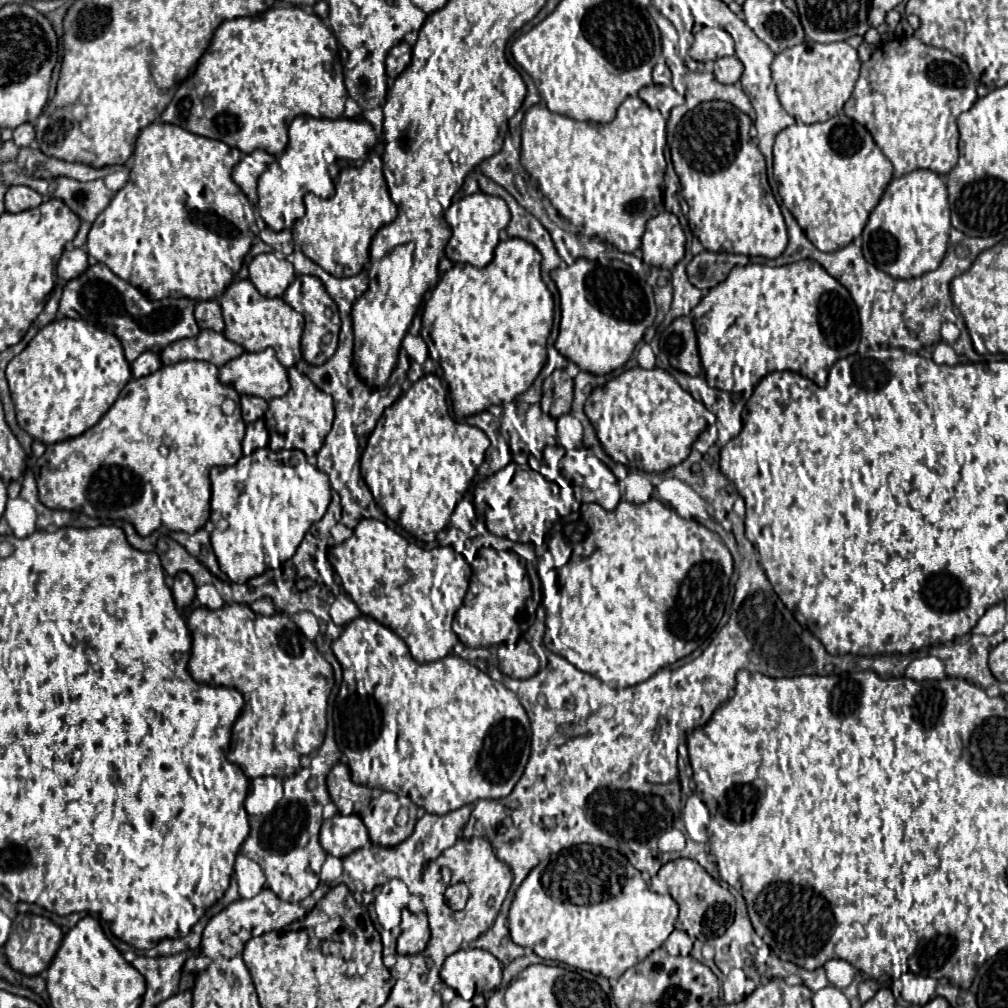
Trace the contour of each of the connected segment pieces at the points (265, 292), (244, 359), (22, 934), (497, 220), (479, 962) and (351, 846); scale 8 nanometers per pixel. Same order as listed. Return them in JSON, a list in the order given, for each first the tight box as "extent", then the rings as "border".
[{"extent":[248,252,296,298],"border":[[[274,252],[258,254],[248,264],[248,272],[250,272],[250,282],[258,288],[262,296],[268,296],[268,298],[282,296],[284,290],[296,278],[292,264]]]},{"extent":[220,348,290,400],"border":[[[272,348],[262,352],[244,352],[220,370],[220,382],[232,386],[238,394],[272,400],[284,396],[290,388],[288,372],[278,362]]]},{"extent":[4,914,62,974],"border":[[[18,914],[4,946],[8,964],[22,974],[40,974],[52,962],[60,946],[62,930],[44,916]]]},{"extent":[444,192,510,268],"border":[[[476,192],[472,196],[464,196],[462,200],[454,202],[444,212],[444,218],[452,228],[452,238],[446,244],[446,256],[458,264],[472,264],[476,268],[484,268],[486,264],[492,262],[498,236],[510,222],[510,210],[502,198]]]},{"extent":[440,950,502,1000],"border":[[[458,950],[448,956],[440,978],[464,1000],[496,990],[502,982],[502,964],[486,950]]]},{"extent":[320,814,370,858],"border":[[[336,814],[330,820],[324,820],[320,830],[320,844],[322,848],[338,858],[352,854],[358,848],[364,848],[370,842],[368,830],[360,816],[342,816]]]}]

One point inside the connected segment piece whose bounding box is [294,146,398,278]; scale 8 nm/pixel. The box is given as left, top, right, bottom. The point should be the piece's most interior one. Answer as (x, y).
(335, 233)

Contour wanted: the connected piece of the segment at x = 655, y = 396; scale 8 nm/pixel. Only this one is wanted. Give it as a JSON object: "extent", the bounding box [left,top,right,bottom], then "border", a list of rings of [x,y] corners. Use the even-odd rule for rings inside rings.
{"extent":[584,366,716,472],"border":[[[640,366],[624,370],[620,376],[612,378],[604,386],[598,386],[586,400],[584,412],[594,424],[596,436],[602,442],[604,452],[616,462],[622,462],[622,456],[626,456],[628,466],[632,470],[642,470],[642,472],[664,472],[680,464],[690,454],[690,446],[700,436],[700,432],[704,432],[716,421],[716,416],[706,410],[702,402],[694,400],[686,390],[680,388],[680,384],[674,380],[672,374],[660,368],[644,370]]]}

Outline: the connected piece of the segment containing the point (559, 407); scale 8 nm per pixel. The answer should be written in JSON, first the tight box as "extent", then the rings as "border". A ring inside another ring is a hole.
{"extent":[550,370,574,418],"border":[[[556,370],[552,374],[552,382],[554,382],[554,390],[552,390],[554,400],[552,400],[550,416],[552,418],[560,418],[562,414],[570,414],[574,382],[572,382],[572,378],[564,370]]]}

